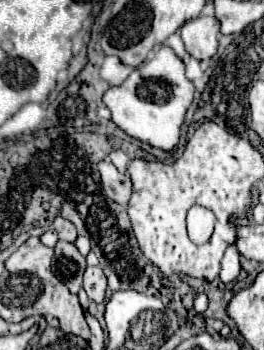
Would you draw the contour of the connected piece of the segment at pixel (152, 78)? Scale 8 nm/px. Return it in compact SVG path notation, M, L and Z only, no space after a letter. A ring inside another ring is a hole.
M160 46L154 56L134 72L120 86L108 88L104 104L112 112L112 122L128 136L138 138L154 148L172 150L178 144L180 126L186 110L194 98L194 84L184 74L184 62L170 46Z

